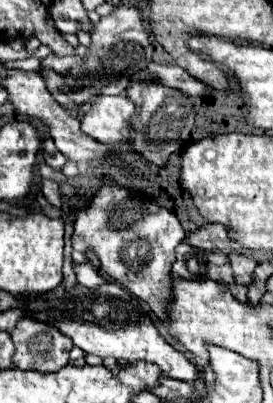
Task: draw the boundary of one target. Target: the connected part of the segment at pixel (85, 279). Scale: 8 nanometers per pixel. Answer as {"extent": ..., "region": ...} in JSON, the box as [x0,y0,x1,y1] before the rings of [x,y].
{"extent":[72,262,106,288],"region":[[[72,262],[72,270],[74,270],[74,274],[76,274],[76,280],[78,280],[82,286],[86,286],[86,288],[90,288],[90,286],[100,286],[100,284],[106,282],[106,280],[98,274],[98,270],[94,270],[90,264],[76,264],[76,262]]]}

